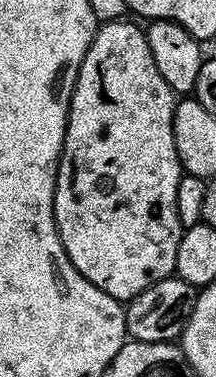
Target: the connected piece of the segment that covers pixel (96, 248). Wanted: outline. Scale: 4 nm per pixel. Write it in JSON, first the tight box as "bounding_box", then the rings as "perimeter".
{"bounding_box":[53,18,185,301],"perimeter":[[[126,18],[100,22],[99,27],[95,30],[93,41],[85,53],[85,61],[81,61],[81,69],[77,73],[77,85],[73,89],[71,98],[71,108],[67,114],[65,141],[61,149],[59,168],[55,178],[55,192],[53,193],[53,217],[57,225],[57,233],[61,237],[61,245],[69,257],[69,261],[73,261],[76,269],[89,281],[93,281],[93,285],[97,285],[97,289],[109,293],[109,297],[120,301],[133,300],[142,291],[149,289],[149,285],[175,275],[177,245],[185,230],[177,217],[177,185],[179,178],[185,173],[179,166],[177,145],[173,141],[173,113],[177,96],[174,91],[169,89],[169,85],[165,85],[161,73],[157,73],[157,65],[153,65],[153,53],[149,53],[146,30],[138,22],[135,22],[136,24],[127,22]]]}

